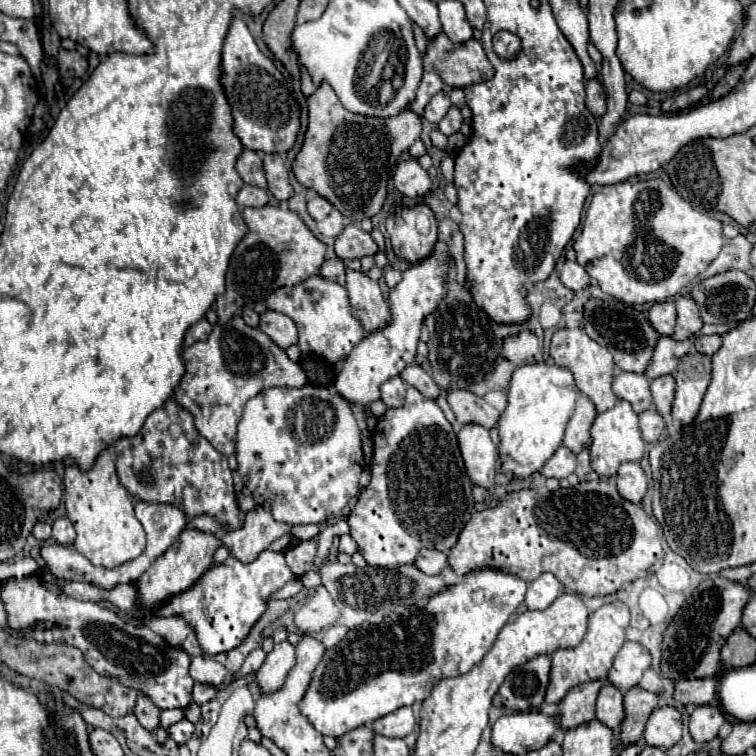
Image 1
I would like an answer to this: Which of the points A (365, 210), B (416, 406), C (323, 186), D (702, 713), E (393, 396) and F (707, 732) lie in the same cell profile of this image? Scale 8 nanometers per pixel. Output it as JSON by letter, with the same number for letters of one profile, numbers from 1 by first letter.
{"A":1,"B":2,"C":1,"D":3,"E":4,"F":3}

